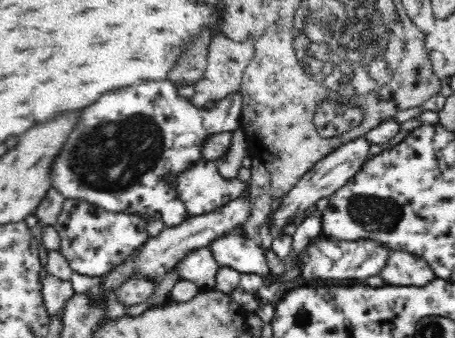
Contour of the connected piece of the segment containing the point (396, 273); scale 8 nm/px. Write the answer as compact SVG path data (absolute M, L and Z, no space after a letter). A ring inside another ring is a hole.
M393 250L379 276L384 285L423 287L436 277L425 260L405 251Z

